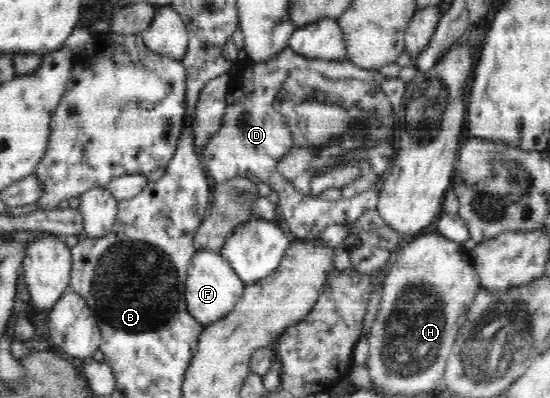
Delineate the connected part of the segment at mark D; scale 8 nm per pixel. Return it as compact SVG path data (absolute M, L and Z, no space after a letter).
M290 46L284 47L277 55L276 58L271 58L270 60L267 60L266 62L254 62L251 63L251 65L245 65L242 68L239 68L238 74L235 74L234 77L229 82L229 87L227 90L227 103L226 103L226 109L225 113L220 125L220 128L207 140L207 143L204 145L202 149L203 153L203 161L202 165L204 167L205 173L208 176L213 177L213 179L216 181L216 184L219 182L227 181L228 179L233 179L234 177L242 177L252 180L253 183L268 183L270 185L270 189L272 191L275 191L277 193L279 201L279 214L285 221L285 226L287 229L287 232L290 233L292 237L295 238L301 238L301 239L313 239L313 238L319 238L319 235L321 235L322 231L332 223L337 224L351 224L354 221L357 221L365 213L367 210L376 209L378 206L378 192L380 191L381 187L383 187L383 176L386 174L386 171L388 170L389 166L391 165L391 161L397 157L397 150L399 149L399 133L395 133L395 129L397 127L405 127L405 105L403 105L403 95L405 95L405 88L406 83L400 80L400 78L385 78L382 74L379 74L379 71L377 69L368 70L363 69L361 67L357 67L353 63L349 62L343 62L339 60L335 61L327 61L323 59L309 59L305 56L297 54L297 52L293 51Z

